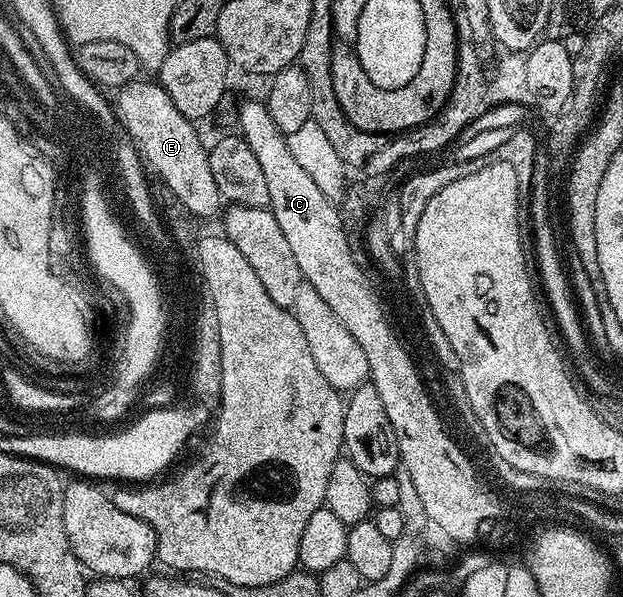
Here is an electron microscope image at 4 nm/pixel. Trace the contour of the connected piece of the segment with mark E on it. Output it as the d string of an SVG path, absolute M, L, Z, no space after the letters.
M137 80L121 86L115 95L114 111L125 133L132 139L135 149L140 149L144 162L168 185L168 190L196 218L212 218L221 213L222 199L214 175L210 172L210 160L206 146L200 143L193 119L182 116L174 108L174 100L164 91L159 81Z

